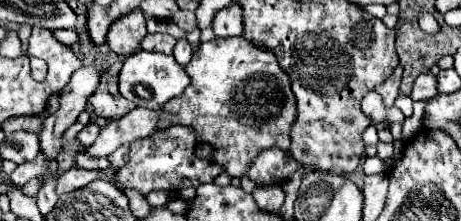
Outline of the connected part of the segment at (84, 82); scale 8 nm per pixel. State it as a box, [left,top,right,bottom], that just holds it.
[39,66,101,158]

